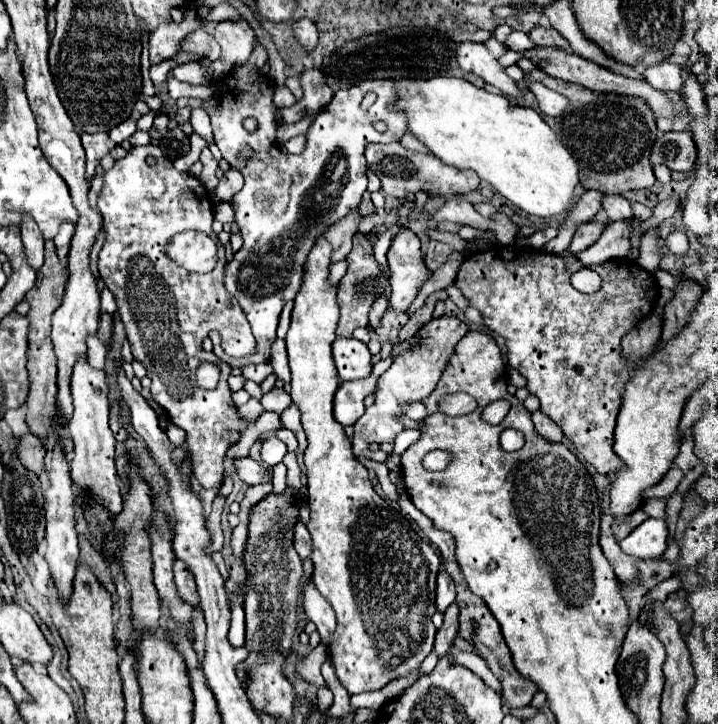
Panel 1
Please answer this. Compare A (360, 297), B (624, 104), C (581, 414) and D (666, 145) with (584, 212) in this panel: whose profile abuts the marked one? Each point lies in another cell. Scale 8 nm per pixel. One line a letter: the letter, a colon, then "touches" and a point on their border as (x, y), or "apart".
A: apart
B: touches (596, 190)
C: touches (549, 252)
D: apart

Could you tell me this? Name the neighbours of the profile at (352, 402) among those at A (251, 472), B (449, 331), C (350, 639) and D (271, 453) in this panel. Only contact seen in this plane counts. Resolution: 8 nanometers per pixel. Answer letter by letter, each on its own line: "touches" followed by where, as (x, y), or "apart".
A: apart
B: touches (384, 372)
C: touches (333, 407)
D: apart

